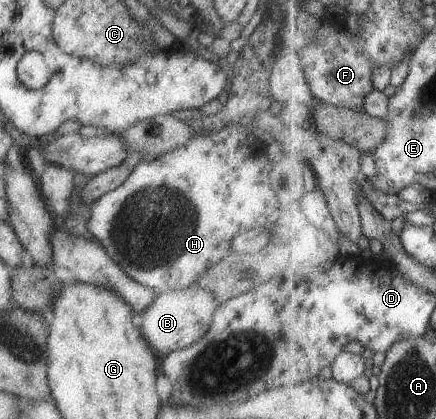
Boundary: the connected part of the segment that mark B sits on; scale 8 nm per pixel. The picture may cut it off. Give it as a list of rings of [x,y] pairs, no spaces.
[[[196,285],[181,290],[159,292],[157,298],[138,314],[137,324],[143,336],[156,353],[168,355],[202,339],[211,327],[214,312],[220,305],[208,288]]]

